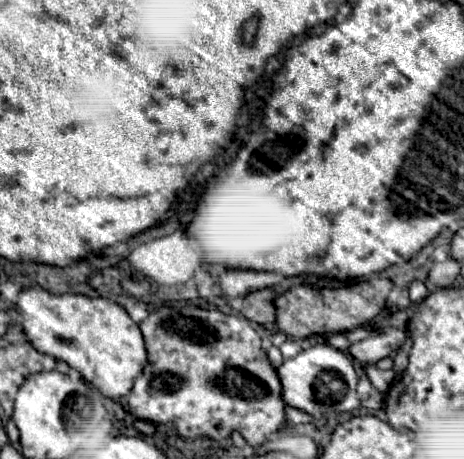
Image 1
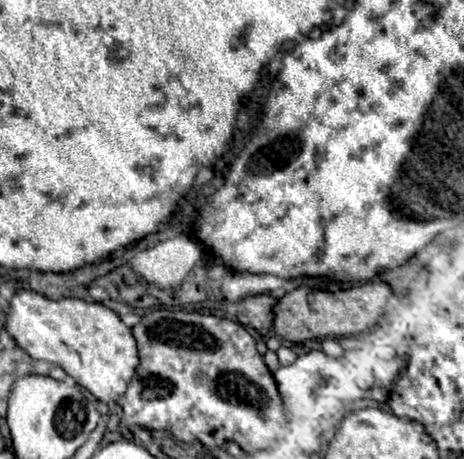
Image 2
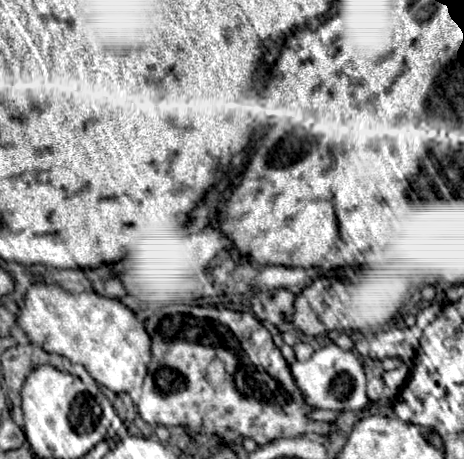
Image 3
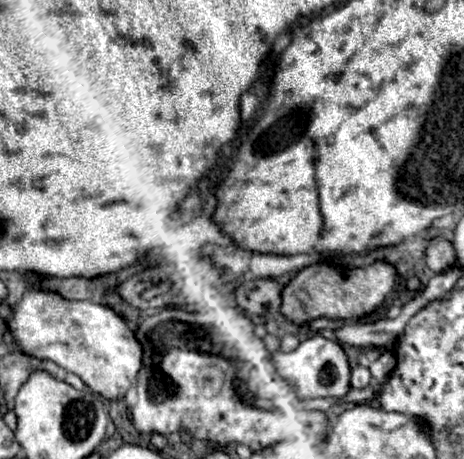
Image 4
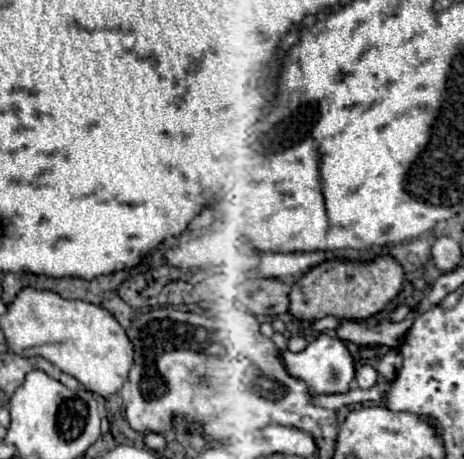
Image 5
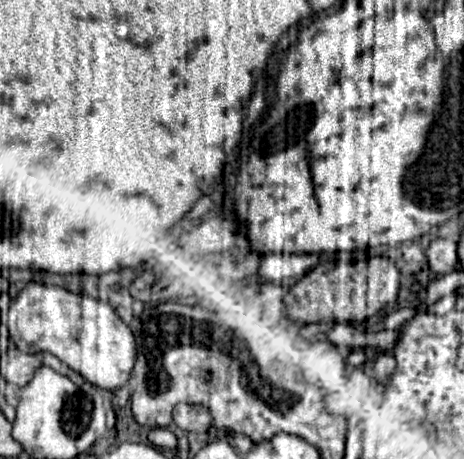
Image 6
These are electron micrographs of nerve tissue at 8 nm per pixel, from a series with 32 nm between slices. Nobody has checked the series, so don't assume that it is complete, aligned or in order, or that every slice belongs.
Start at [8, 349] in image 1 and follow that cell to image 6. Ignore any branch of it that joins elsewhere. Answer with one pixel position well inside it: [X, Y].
[17, 367]

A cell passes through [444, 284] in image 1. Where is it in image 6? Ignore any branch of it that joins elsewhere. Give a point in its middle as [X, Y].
[442, 254]

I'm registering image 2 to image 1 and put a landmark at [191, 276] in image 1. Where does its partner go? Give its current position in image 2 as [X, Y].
[186, 282]

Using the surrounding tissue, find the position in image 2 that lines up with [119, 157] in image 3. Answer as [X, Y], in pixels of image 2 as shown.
[103, 162]

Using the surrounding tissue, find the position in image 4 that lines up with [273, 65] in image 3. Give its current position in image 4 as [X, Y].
[279, 57]

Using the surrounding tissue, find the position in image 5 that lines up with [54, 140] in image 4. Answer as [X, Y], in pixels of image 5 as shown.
[49, 140]

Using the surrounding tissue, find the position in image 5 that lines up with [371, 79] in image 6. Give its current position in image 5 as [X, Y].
[377, 74]

